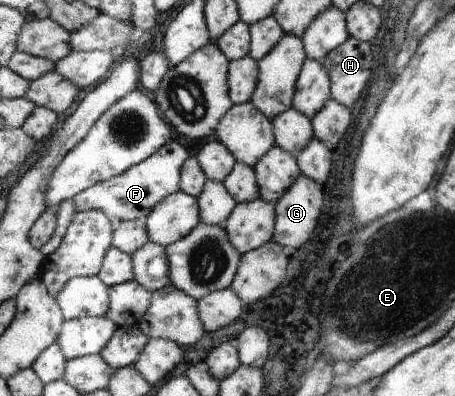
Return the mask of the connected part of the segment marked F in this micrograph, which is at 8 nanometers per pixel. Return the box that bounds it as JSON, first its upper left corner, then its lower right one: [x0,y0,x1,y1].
[73,140,189,221]

